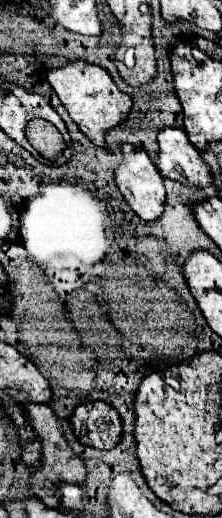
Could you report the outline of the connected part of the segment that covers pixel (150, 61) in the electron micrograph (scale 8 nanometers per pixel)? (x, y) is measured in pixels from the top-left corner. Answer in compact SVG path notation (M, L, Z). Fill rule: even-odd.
M136 40L136 66L132 66L132 68L128 68L126 62L124 62L124 56L126 56L128 48L124 48L124 44L122 44L118 48L118 52L116 52L116 60L114 62L118 66L118 72L124 78L124 82L130 84L130 86L144 86L150 80L154 80L154 76L156 76L156 58L154 58L152 40L148 40L144 52L138 50L140 46L142 44Z

